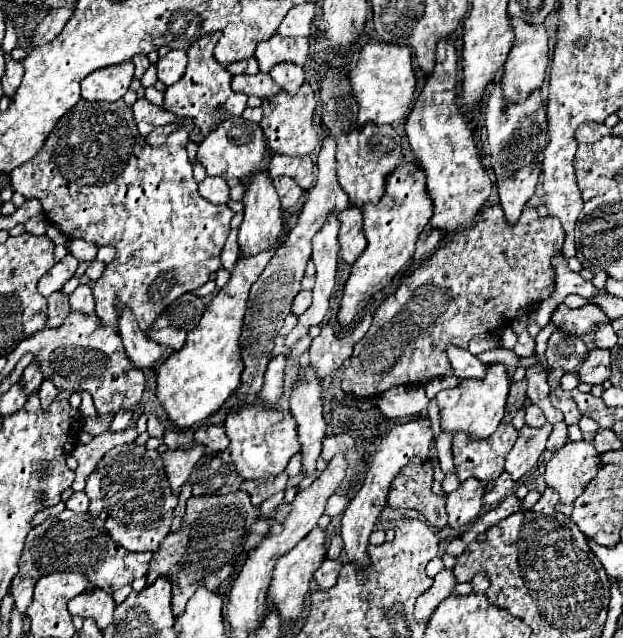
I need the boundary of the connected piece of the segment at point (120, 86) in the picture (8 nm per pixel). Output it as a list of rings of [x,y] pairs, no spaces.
[[[132,60],[100,68],[82,80],[82,98],[116,102],[126,94],[126,90],[132,84],[132,78],[134,78]]]

